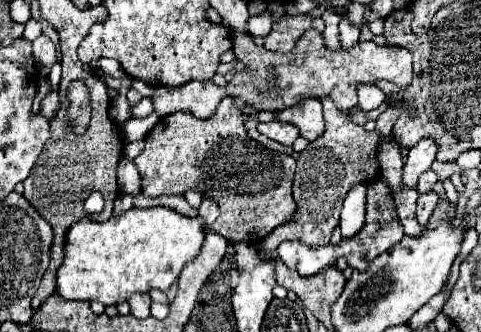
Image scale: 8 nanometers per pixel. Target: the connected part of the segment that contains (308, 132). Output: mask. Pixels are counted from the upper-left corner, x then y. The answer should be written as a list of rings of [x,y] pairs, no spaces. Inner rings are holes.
[[[317,99],[299,101],[297,105],[293,105],[285,111],[279,111],[277,119],[297,125],[301,131],[301,137],[305,137],[307,141],[315,141],[325,131],[323,109],[321,109],[321,101],[317,101]]]

